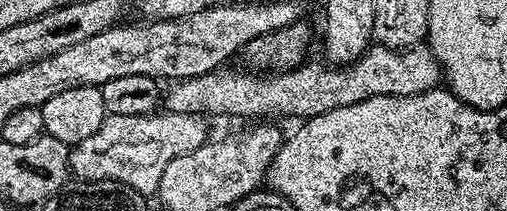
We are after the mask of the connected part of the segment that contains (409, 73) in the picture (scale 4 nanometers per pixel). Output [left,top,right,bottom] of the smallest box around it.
[164,45,440,121]

